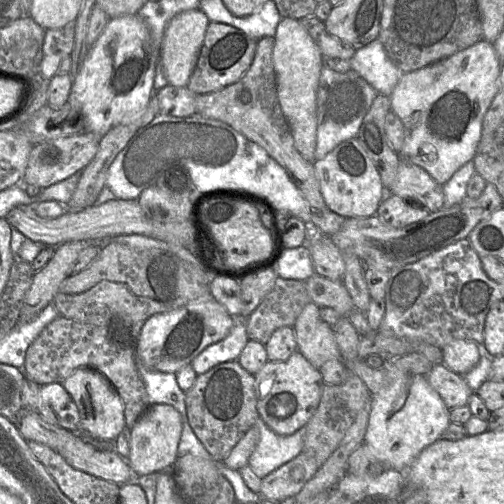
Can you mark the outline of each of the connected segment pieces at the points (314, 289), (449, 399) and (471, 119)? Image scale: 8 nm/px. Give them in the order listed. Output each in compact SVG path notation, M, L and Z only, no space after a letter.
M314 274L304 283L311 300L320 308L331 307L342 316L347 316L355 307L351 295L341 281Z
M444 364L434 365L426 374L426 378L449 409L468 405L468 401L474 393L462 376Z
M481 39L447 58L403 73L390 95L391 110L404 125L404 144L398 153L400 159L425 169L440 185L473 160L501 68L493 43Z

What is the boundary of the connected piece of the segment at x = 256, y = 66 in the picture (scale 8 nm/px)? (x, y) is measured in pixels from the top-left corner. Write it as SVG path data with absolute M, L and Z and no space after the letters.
M266 36L258 40L254 60L247 72L237 82L218 91L197 95L196 114L229 124L260 145L288 172L310 206L314 209L324 209L326 204L320 191L314 163L303 158L297 150L278 100L273 63L274 45L275 36Z

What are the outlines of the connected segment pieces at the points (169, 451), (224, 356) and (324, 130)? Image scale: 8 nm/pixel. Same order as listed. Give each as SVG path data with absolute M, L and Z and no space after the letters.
M167 404L149 406L131 429L130 453L126 460L135 474L139 477L170 470L179 457L181 434L182 418L176 409Z
M236 318L230 333L221 341L205 348L192 361L191 366L200 375L221 363L238 360L248 341L246 319Z
M323 67L317 92L317 143L315 158L322 160L340 143L357 137L378 92L356 71L337 72Z

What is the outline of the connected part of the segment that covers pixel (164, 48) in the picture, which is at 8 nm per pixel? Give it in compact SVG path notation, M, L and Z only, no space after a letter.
M192 9L174 16L168 23L160 47L159 63L169 85L187 87L195 69L210 20L200 9Z

